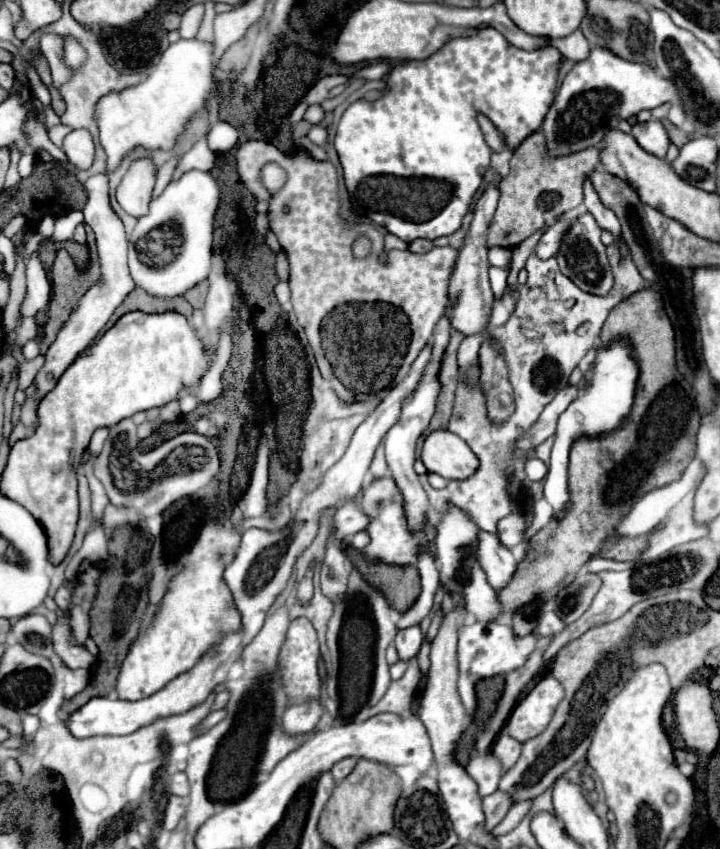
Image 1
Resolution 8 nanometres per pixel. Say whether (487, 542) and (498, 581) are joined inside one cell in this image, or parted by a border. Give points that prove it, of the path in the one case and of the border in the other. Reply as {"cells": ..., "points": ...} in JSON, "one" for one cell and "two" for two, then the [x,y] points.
{"cells":"one","points":[[490,562]]}

